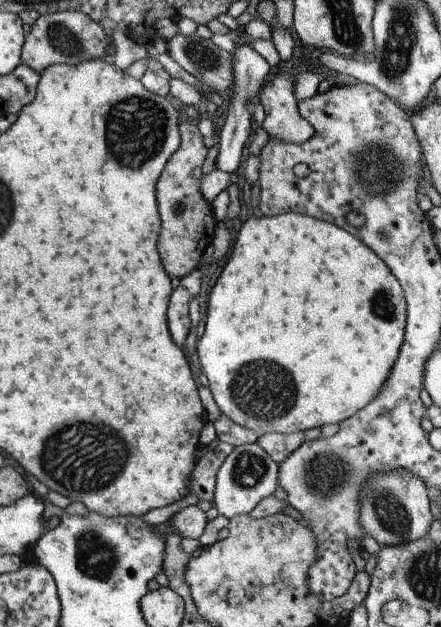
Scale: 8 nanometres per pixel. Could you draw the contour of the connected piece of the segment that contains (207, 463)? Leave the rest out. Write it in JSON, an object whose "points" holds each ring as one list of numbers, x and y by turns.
{"points":[[216,437,204,448,204,454,194,464,190,474,190,492,200,500,213,498,215,489,215,474,224,459,232,452,231,444,222,442]]}

